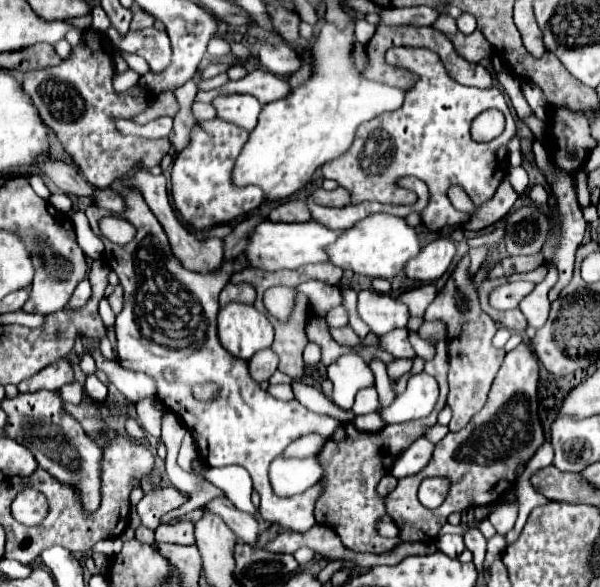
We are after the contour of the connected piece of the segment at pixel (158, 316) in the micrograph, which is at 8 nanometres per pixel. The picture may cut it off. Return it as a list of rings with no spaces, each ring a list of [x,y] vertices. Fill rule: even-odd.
[[[114,181],[112,187],[120,191],[126,201],[128,209],[122,217],[136,229],[136,237],[128,245],[114,245],[100,233],[100,239],[106,245],[104,259],[108,259],[110,269],[120,277],[124,289],[124,309],[116,317],[118,363],[132,371],[144,371],[156,379],[156,397],[196,433],[198,455],[206,465],[242,465],[248,469],[254,489],[260,493],[260,515],[266,521],[306,533],[316,523],[314,505],[324,491],[322,485],[314,485],[300,495],[284,499],[272,491],[268,467],[276,455],[306,433],[318,433],[324,439],[330,439],[340,421],[330,415],[312,413],[296,399],[274,399],[248,375],[248,363],[228,355],[218,343],[218,293],[234,273],[244,269],[244,265],[238,261],[222,261],[220,269],[210,273],[186,271],[180,259],[172,255],[164,229],[146,207],[140,193],[120,189],[120,181]],[[166,367],[174,369],[174,383],[168,383],[162,377]],[[204,381],[214,381],[222,389],[214,403],[200,403],[190,395],[190,387]]]

